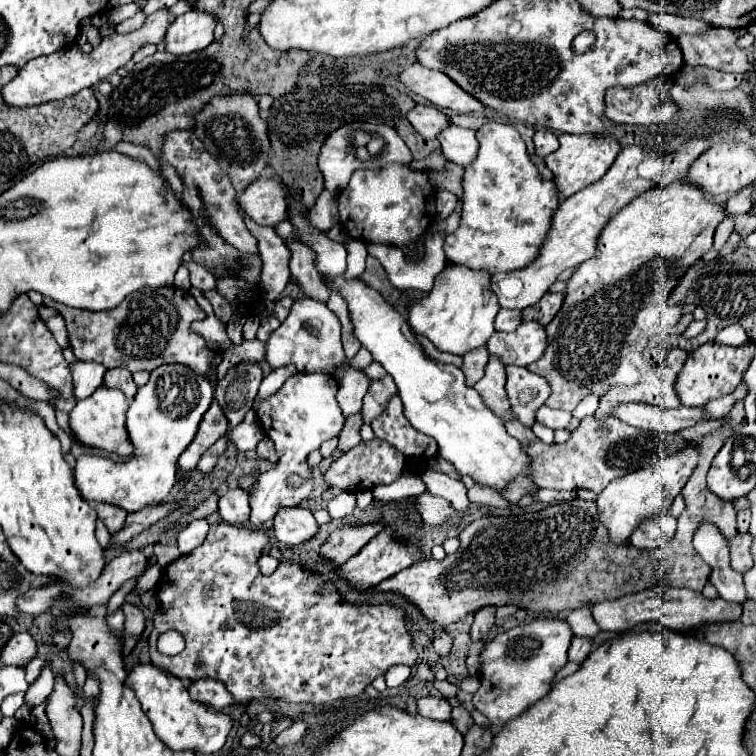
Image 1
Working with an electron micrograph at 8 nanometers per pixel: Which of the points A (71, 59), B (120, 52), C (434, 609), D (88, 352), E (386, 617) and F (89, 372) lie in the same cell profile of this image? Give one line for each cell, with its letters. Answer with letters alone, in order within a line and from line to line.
A B
C
D
E
F

